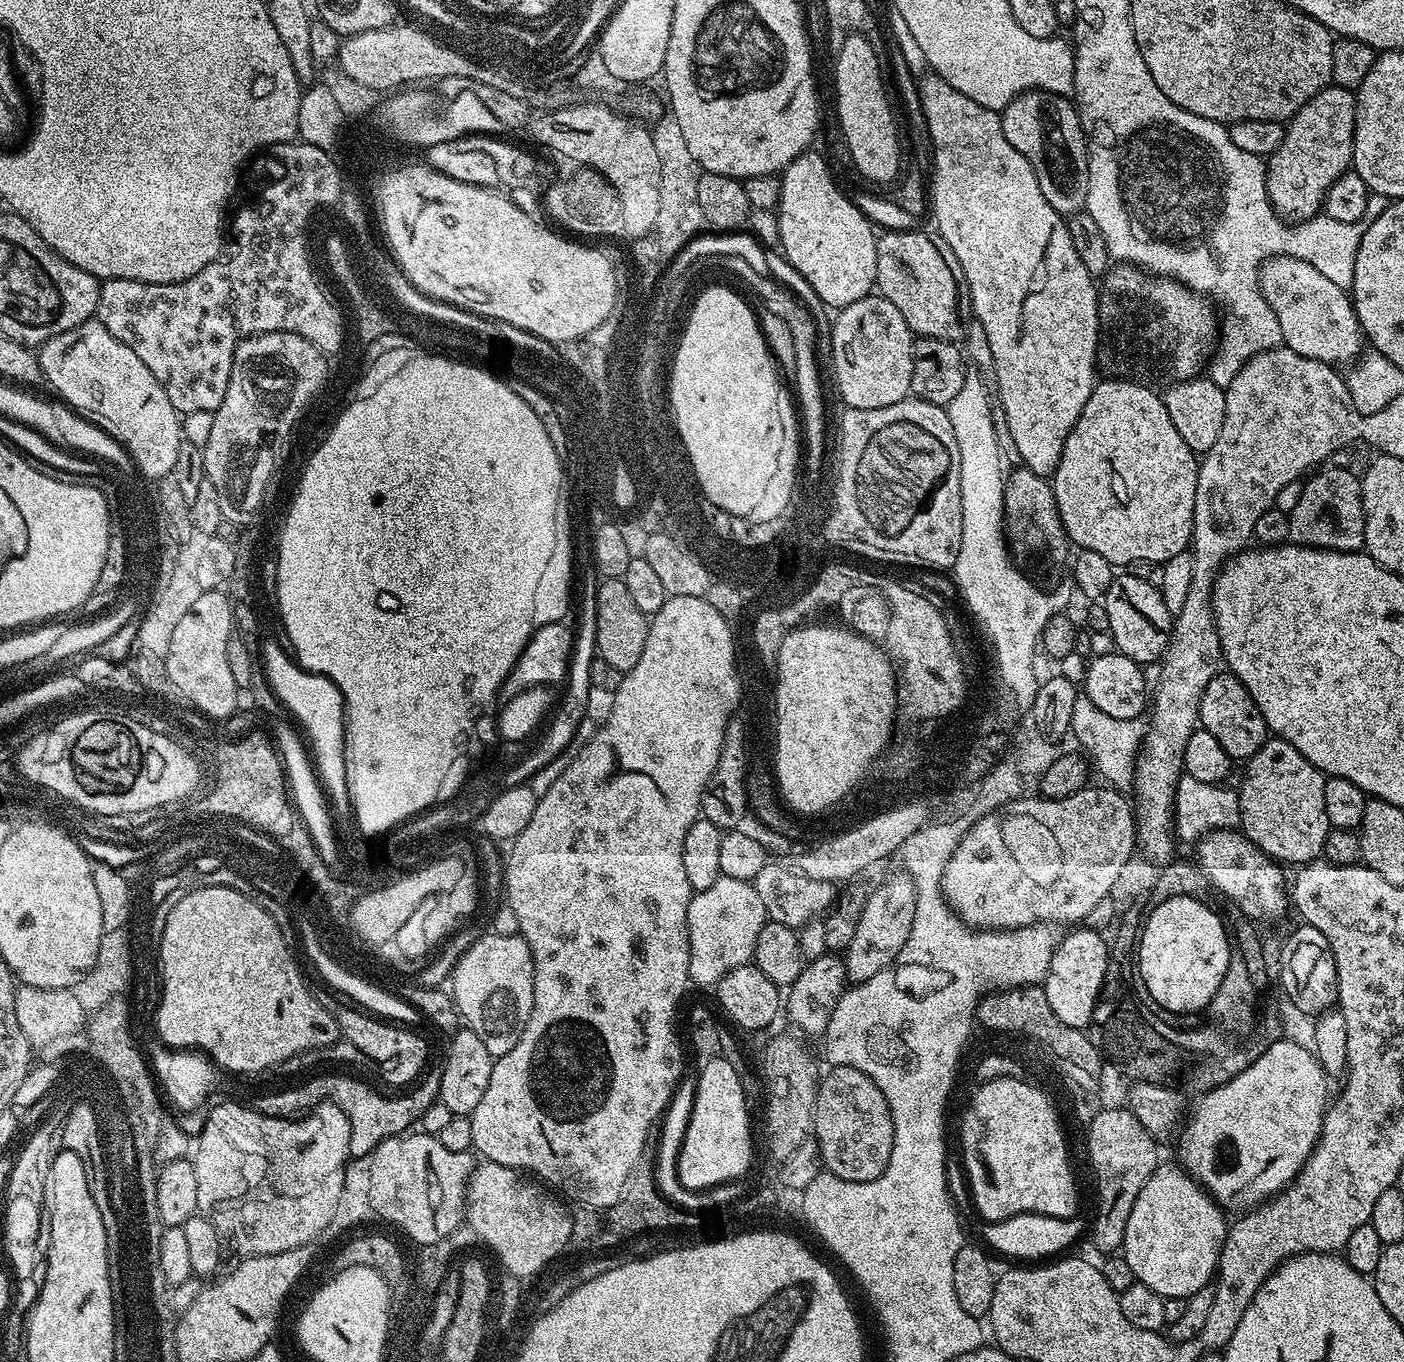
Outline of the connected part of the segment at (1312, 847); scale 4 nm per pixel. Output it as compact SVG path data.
M1270 738L1243 765L1244 777L1240 793L1240 823L1245 836L1254 842L1267 856L1281 865L1296 864L1303 866L1312 863L1324 851L1326 834L1330 830L1326 818L1326 794L1324 793L1324 773L1318 771L1310 761L1302 758L1290 742L1279 738Z

